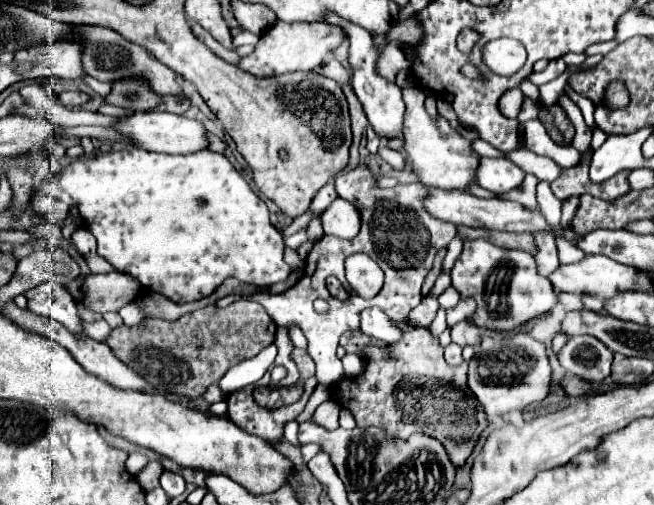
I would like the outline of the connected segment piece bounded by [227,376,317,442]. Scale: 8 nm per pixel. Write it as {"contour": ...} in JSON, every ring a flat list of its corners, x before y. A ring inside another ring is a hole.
{"contour":[[315,376,305,380,305,392,301,396,299,402,285,406,285,408,277,408,277,410,267,410,255,404,251,392,257,384,249,384,233,394,227,396,227,404,229,404,229,412,227,416,245,432,259,436,263,440,271,440,271,442,279,442,283,438,283,428,287,422,295,420,297,414,303,412,311,392,317,386]]}

